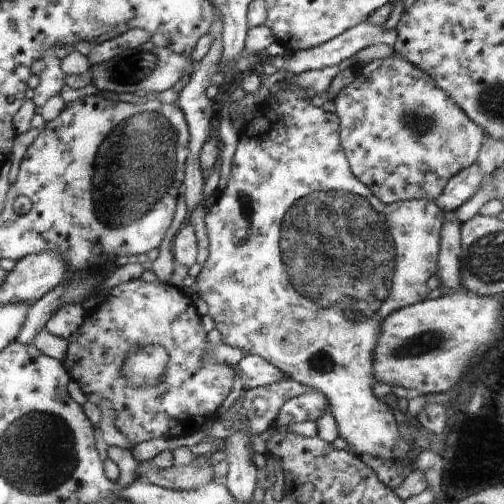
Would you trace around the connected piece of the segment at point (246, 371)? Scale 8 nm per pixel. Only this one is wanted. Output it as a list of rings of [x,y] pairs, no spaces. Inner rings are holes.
[[[244,355],[237,364],[238,376],[244,390],[270,386],[286,378],[282,370],[256,355]]]

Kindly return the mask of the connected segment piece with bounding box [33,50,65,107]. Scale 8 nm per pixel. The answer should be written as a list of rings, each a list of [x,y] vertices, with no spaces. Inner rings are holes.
[[[54,50],[44,54],[44,72],[39,74],[40,83],[34,88],[33,101],[36,106],[44,106],[48,99],[60,93],[64,82],[64,74],[61,69],[61,60]]]

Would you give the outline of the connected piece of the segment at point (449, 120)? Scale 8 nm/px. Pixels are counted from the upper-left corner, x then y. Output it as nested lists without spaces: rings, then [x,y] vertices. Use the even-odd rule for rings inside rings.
[[[396,53],[362,65],[360,74],[339,91],[334,102],[340,122],[340,144],[350,172],[387,205],[414,199],[435,201],[450,178],[477,161],[486,137],[484,130],[474,124],[444,90],[436,86],[434,78]]]

